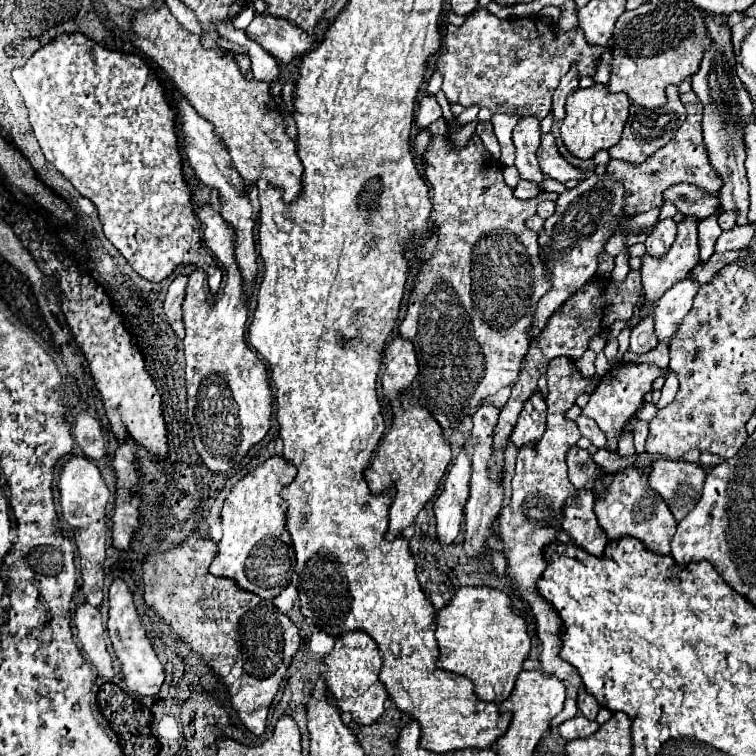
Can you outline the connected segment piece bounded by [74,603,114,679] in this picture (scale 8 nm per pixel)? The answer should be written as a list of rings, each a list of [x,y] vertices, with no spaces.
[[[90,603],[78,605],[78,609],[74,613],[74,625],[78,631],[78,639],[82,643],[82,649],[88,655],[90,663],[98,669],[100,675],[104,675],[106,679],[112,679],[112,675],[114,675],[112,657],[106,647],[100,609],[92,607]]]

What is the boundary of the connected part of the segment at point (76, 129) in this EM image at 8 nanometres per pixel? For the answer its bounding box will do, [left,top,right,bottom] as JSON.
[12,33,216,283]

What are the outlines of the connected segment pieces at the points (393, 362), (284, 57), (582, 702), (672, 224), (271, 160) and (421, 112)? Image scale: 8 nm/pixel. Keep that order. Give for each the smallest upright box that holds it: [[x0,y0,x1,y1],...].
[[382,337,418,401],[246,15,316,63],[578,687,600,719],[646,219,676,259],[132,7,302,203],[416,93,442,129]]

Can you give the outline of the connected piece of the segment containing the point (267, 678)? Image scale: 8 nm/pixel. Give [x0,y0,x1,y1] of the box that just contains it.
[142,531,300,735]

